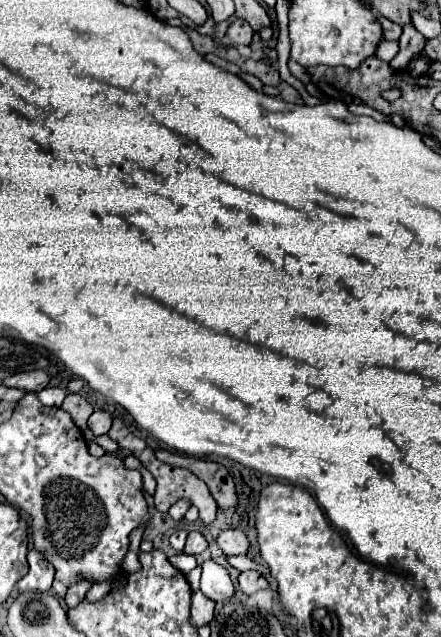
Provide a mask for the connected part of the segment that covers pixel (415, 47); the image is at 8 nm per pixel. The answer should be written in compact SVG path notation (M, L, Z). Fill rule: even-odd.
M411 24L403 26L403 36L399 40L401 48L399 48L397 56L389 62L391 68L393 70L405 70L409 66L409 62L413 60L413 56L421 52L423 44L425 44L425 38L421 36L421 32L415 30L415 26L411 26Z

